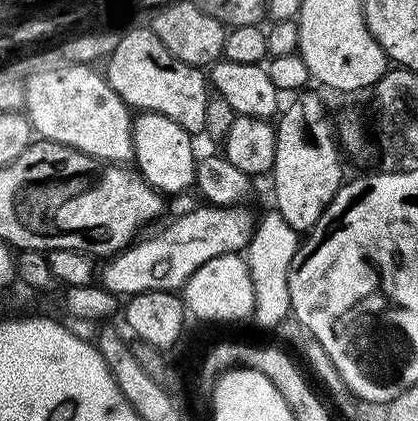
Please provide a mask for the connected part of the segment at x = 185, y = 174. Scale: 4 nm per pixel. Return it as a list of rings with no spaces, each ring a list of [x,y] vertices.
[[[139,112],[134,115],[131,124],[131,139],[133,140],[134,165],[144,180],[164,196],[179,194],[182,190],[195,186],[195,164],[197,153],[191,147],[192,135],[185,128],[173,124],[160,114]]]

